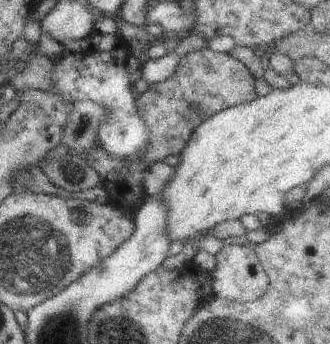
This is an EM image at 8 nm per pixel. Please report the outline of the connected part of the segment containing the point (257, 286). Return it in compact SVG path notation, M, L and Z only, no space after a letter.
M225 245L216 255L216 267L212 278L212 294L215 298L231 302L250 303L261 298L268 289L268 274L259 262L252 246Z

